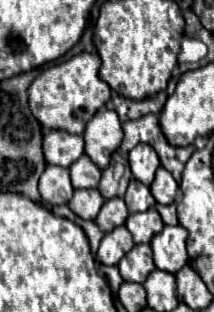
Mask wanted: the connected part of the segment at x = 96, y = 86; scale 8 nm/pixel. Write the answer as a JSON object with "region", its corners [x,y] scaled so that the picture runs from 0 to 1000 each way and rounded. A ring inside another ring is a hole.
{"region":[[[369,170],[322,196],[210,221],[126,285],[136,349],[154,375],[220,413],[294,413],[341,433],[388,433],[425,375],[509,324],[519,285],[463,247],[472,189],[453,170]]]}

